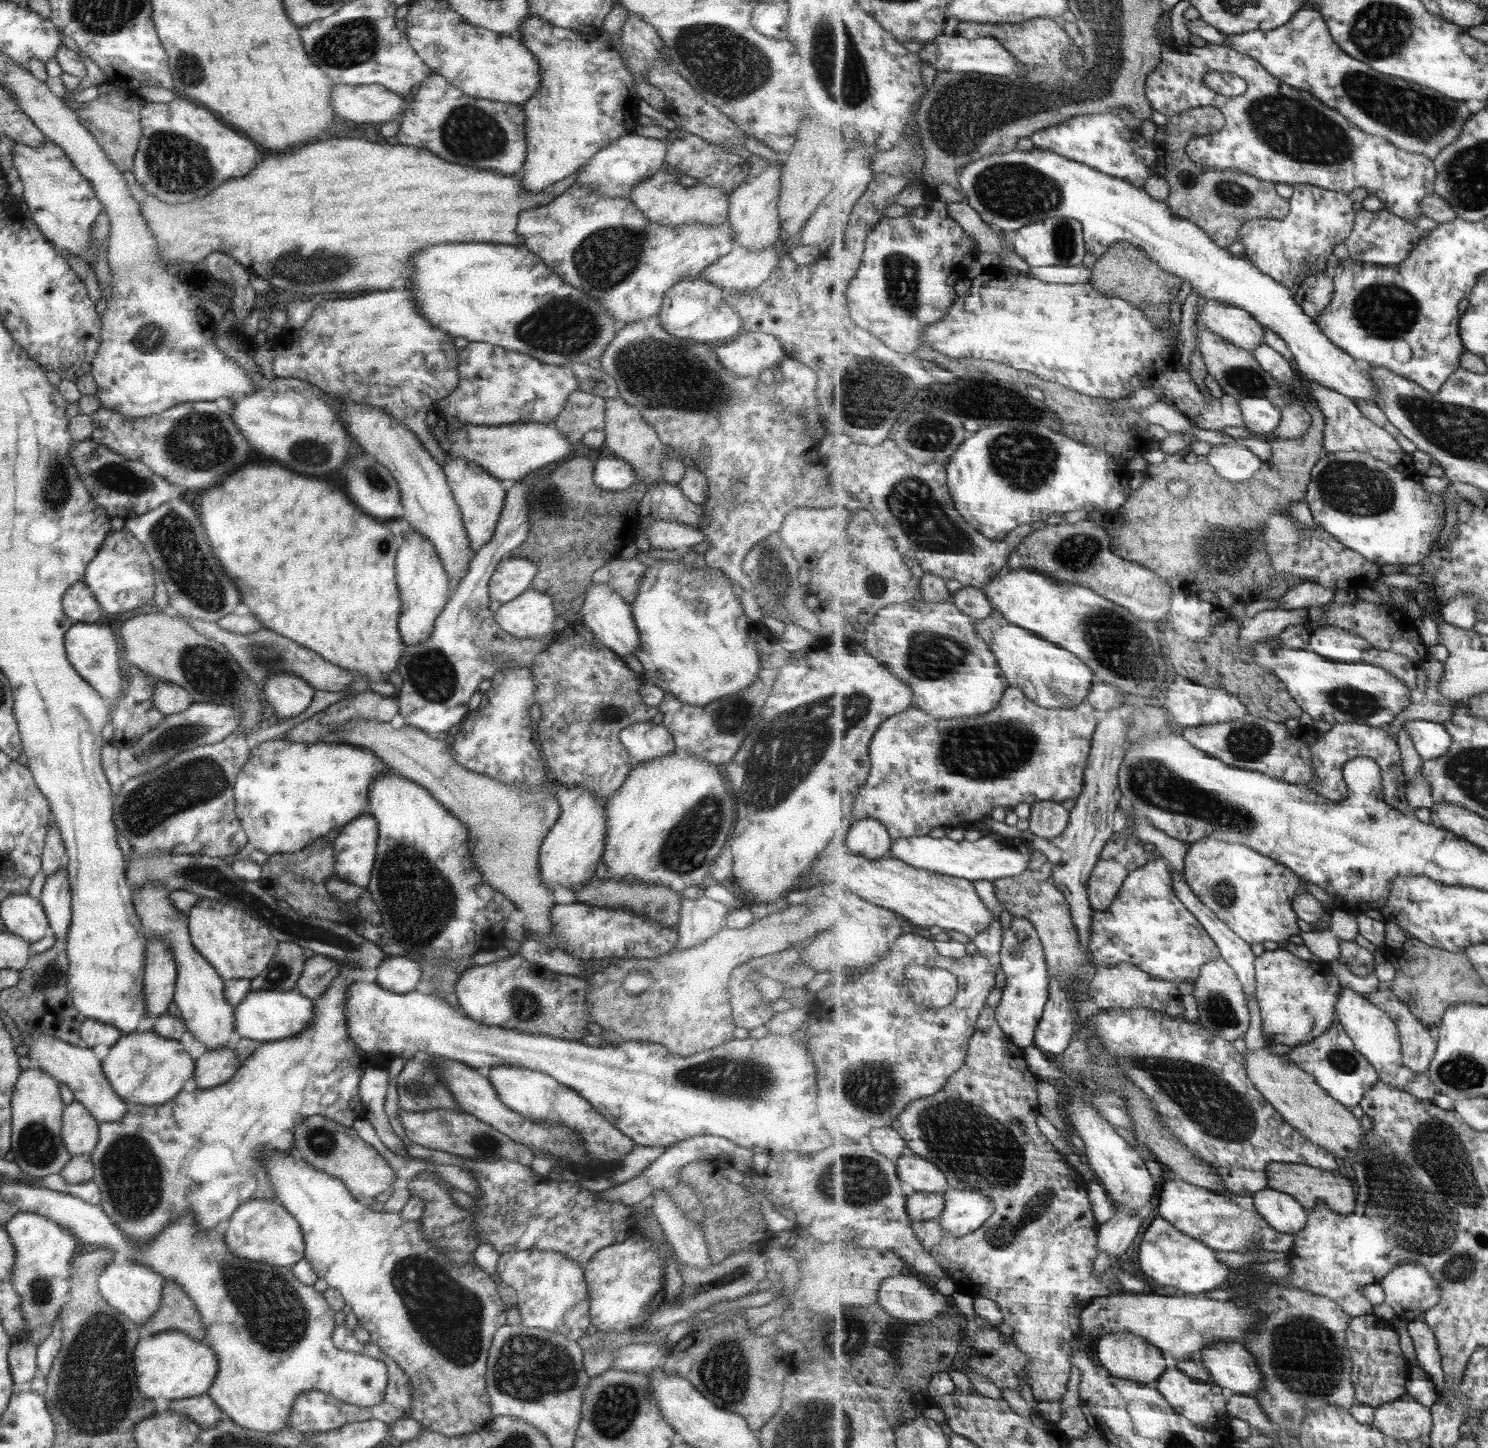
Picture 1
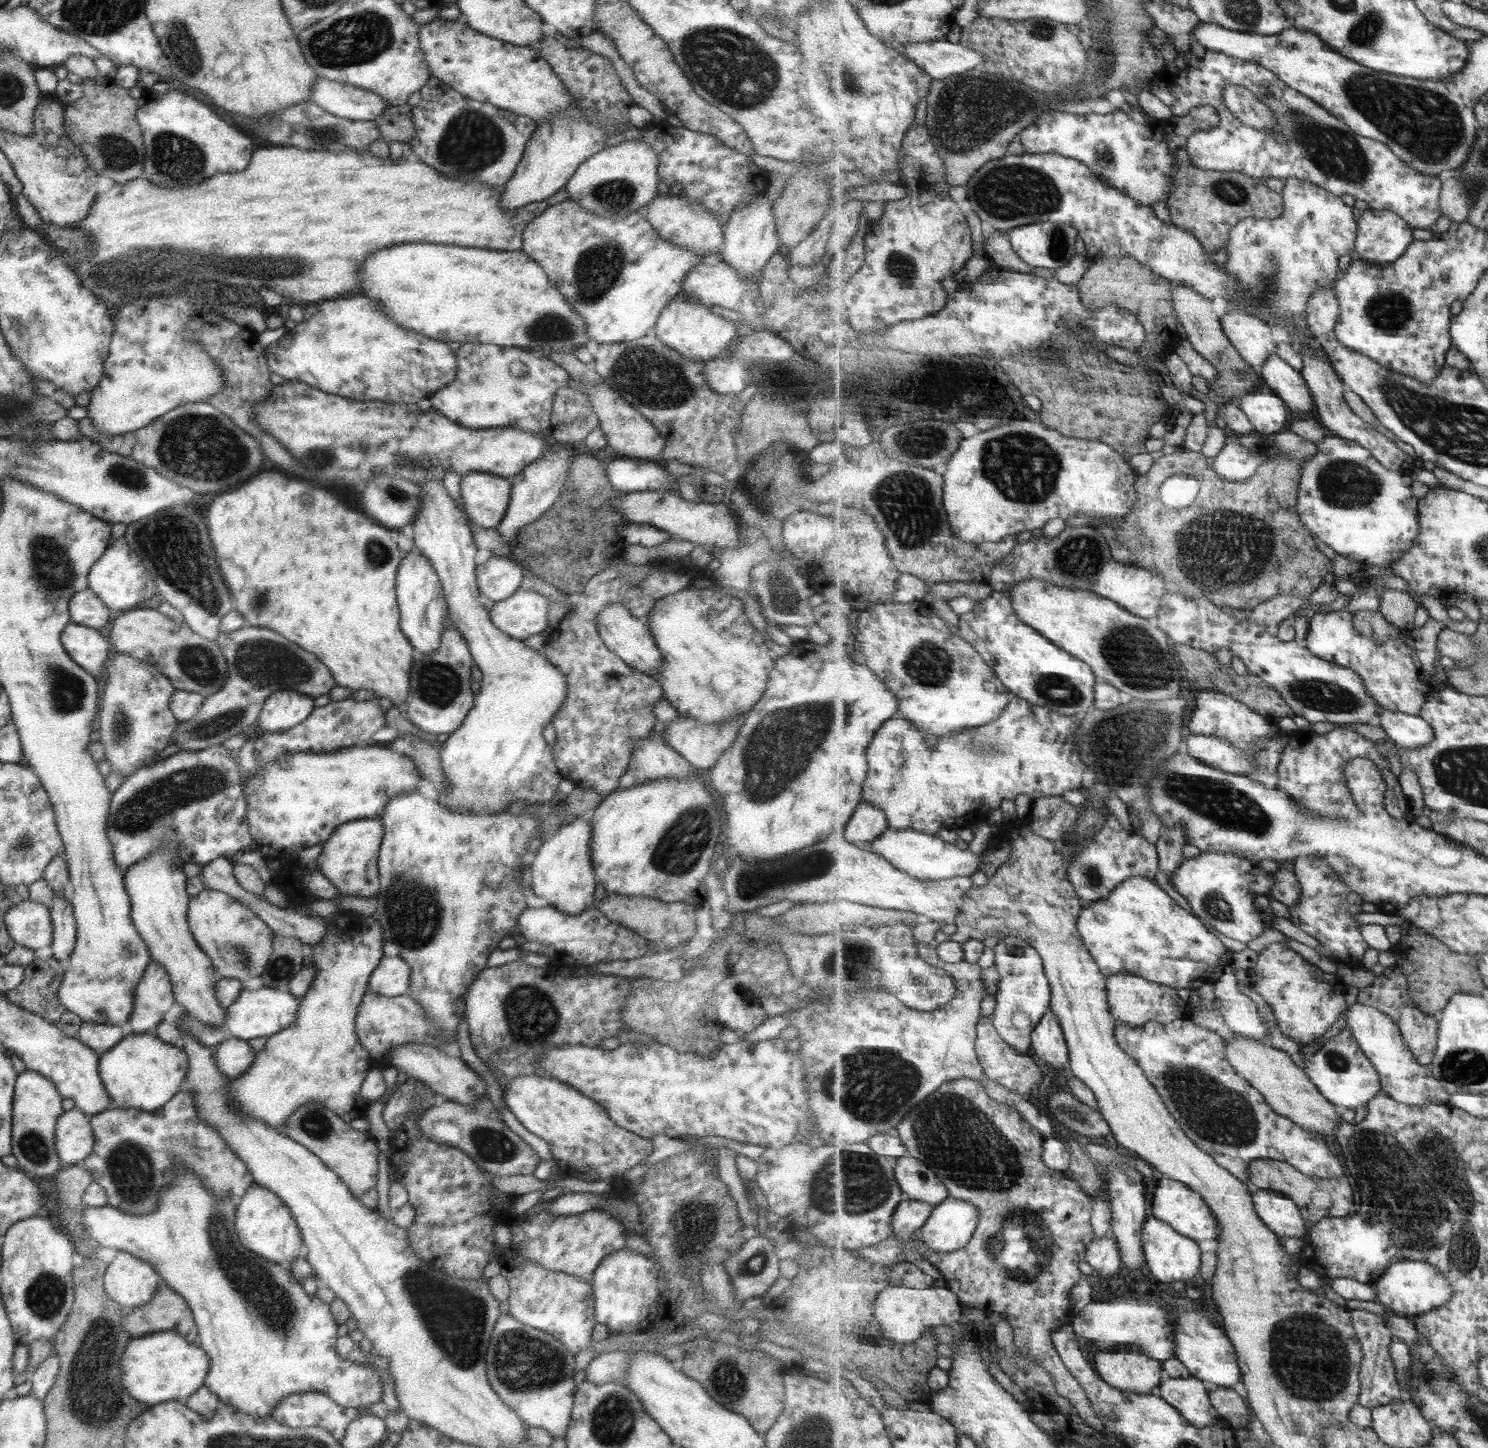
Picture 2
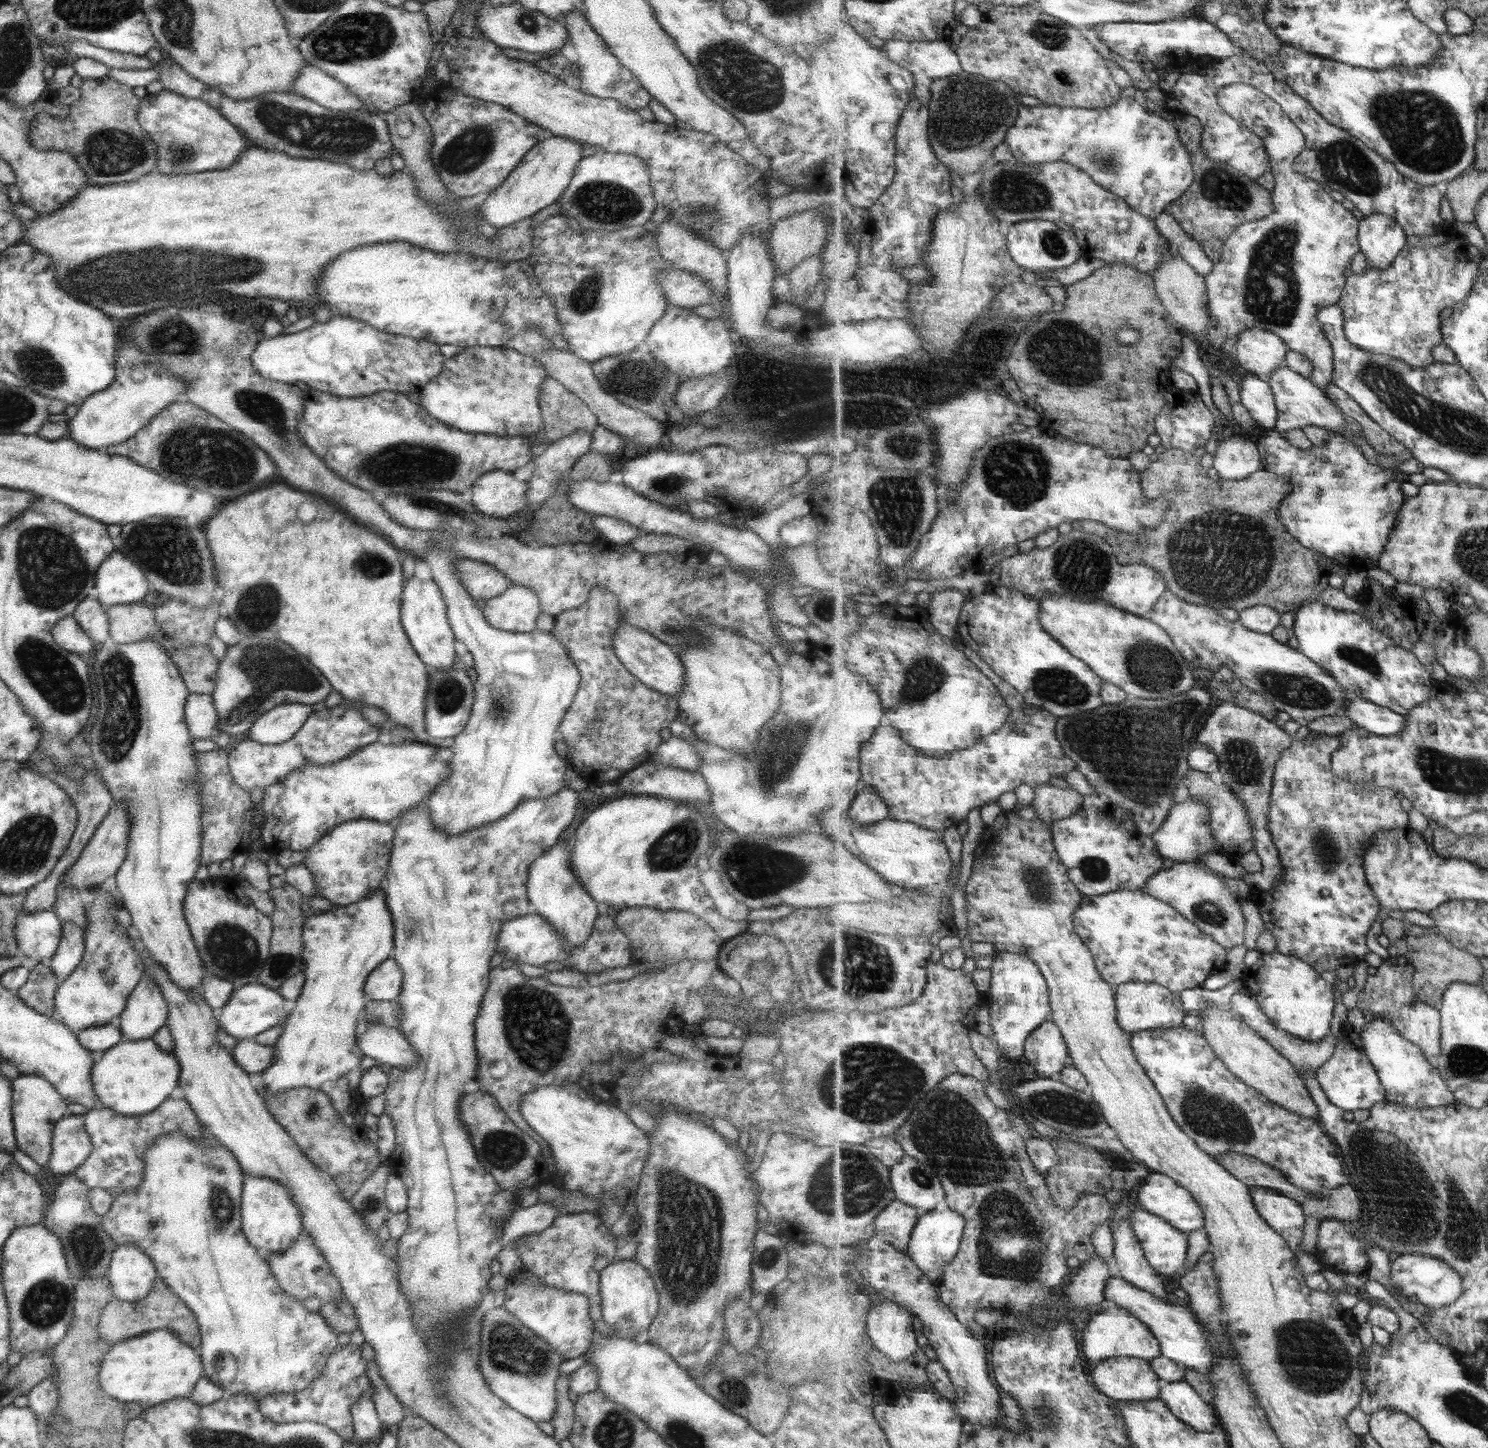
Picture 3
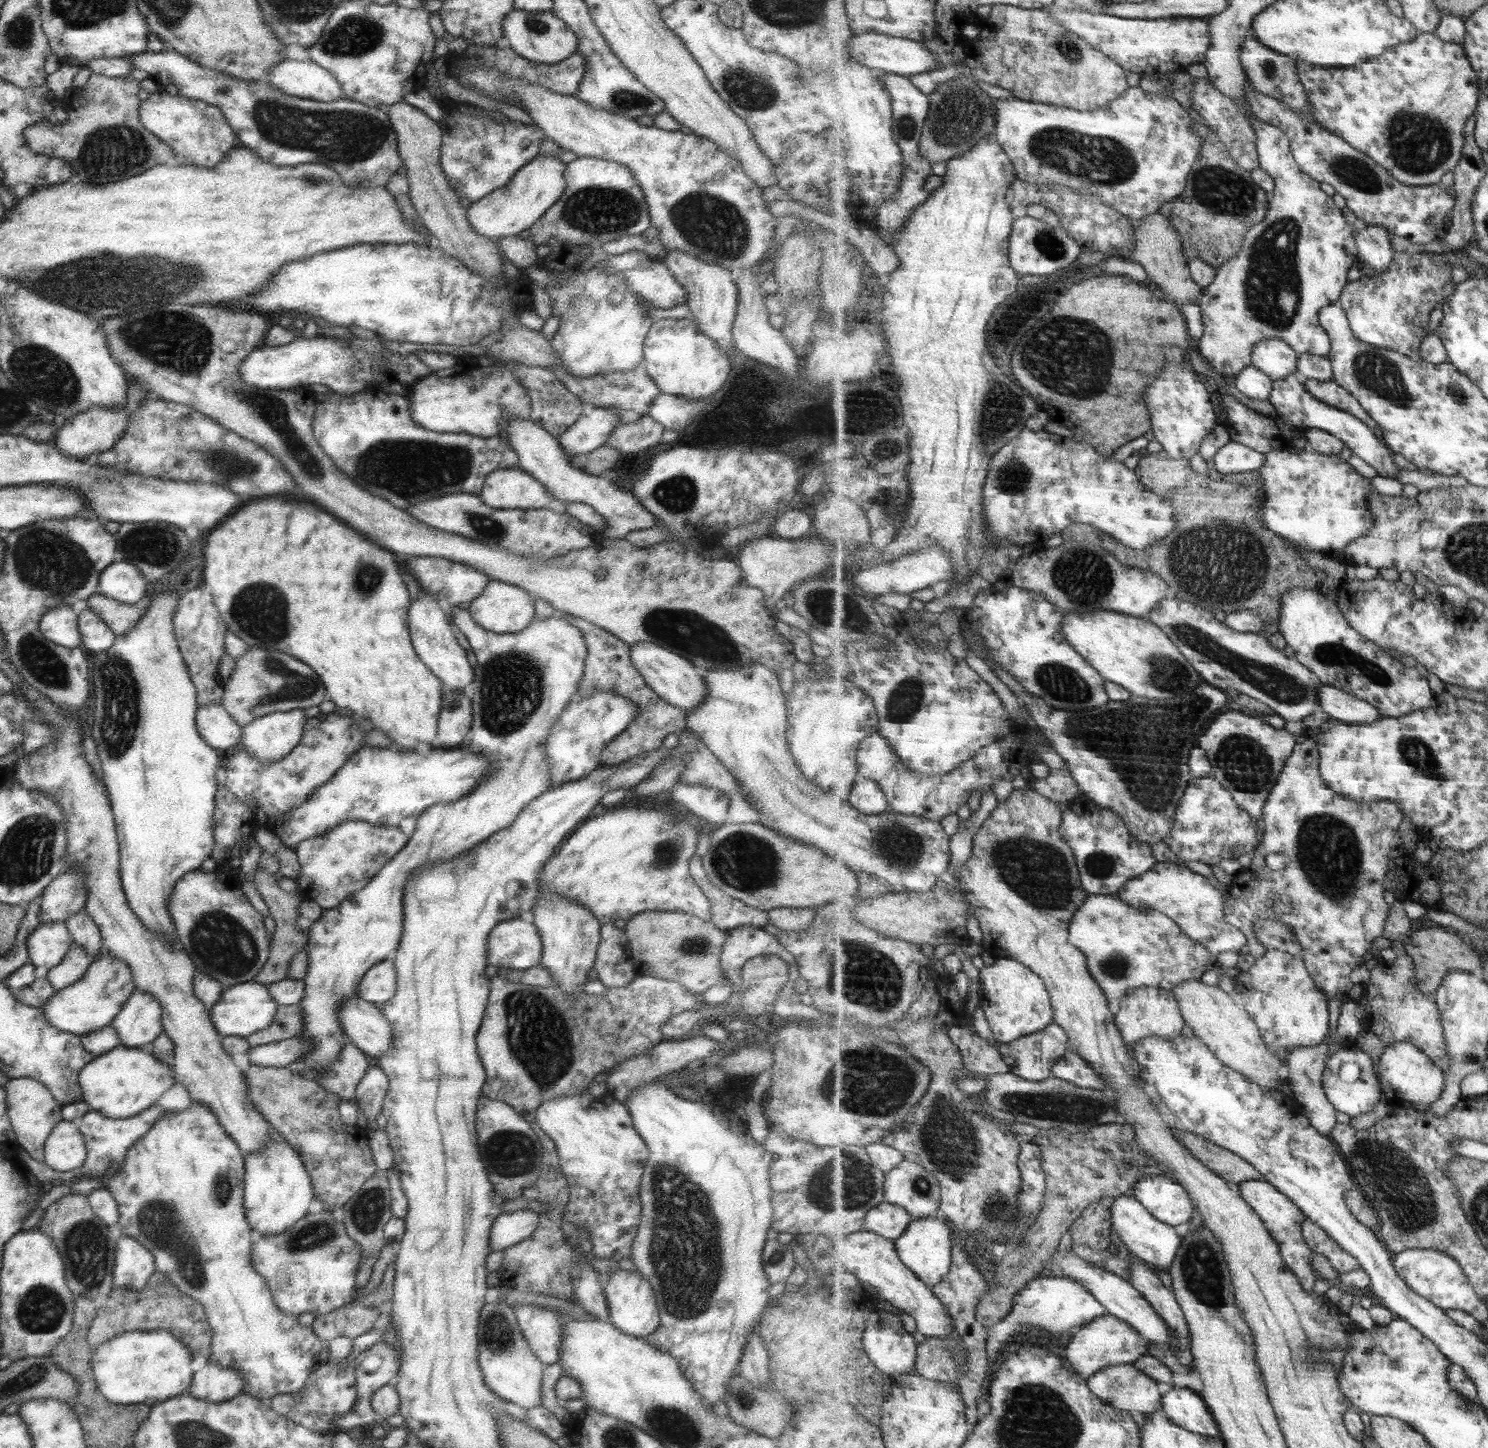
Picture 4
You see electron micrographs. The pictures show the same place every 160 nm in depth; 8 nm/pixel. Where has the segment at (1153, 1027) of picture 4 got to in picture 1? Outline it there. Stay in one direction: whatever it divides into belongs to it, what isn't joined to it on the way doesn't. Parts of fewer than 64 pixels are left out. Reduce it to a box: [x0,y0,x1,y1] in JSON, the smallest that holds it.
[1090,963,1183,1018]

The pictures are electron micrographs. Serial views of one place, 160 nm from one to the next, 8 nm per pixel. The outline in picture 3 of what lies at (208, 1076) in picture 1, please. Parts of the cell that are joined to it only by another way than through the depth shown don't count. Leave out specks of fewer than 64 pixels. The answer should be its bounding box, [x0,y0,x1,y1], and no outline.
[230,1039,274,1073]

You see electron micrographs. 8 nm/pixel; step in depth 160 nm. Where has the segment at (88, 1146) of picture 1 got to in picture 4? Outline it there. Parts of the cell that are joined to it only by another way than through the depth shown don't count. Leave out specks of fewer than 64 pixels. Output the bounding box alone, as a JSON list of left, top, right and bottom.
[42,1122,86,1172]

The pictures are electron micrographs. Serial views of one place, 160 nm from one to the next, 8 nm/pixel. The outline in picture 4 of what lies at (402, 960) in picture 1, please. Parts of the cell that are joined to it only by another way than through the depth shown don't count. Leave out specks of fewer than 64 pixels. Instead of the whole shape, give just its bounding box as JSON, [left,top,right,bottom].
[356,953,395,1006]

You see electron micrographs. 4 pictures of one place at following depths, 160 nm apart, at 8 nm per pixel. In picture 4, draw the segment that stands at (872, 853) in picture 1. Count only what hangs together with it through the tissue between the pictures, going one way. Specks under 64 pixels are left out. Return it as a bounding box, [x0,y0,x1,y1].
[849,777,890,814]

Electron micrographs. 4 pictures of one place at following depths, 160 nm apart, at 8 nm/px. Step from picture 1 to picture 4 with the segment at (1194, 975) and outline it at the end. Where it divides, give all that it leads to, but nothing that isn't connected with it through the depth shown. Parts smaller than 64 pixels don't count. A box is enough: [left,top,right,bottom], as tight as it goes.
[1070,895,1220,1000]

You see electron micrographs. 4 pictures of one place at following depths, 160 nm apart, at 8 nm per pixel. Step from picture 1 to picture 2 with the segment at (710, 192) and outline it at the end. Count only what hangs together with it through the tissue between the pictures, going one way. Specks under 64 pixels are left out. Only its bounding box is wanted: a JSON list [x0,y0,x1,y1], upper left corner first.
[646,193,722,256]

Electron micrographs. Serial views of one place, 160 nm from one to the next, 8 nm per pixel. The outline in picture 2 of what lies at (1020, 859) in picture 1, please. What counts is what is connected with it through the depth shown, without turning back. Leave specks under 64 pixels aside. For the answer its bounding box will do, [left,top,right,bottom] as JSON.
[866,829,983,880]

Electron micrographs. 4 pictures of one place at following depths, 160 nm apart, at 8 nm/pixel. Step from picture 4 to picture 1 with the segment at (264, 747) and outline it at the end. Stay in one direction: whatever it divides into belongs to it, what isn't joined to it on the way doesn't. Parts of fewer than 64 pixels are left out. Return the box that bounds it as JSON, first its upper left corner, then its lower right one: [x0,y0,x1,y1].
[260,672,313,720]

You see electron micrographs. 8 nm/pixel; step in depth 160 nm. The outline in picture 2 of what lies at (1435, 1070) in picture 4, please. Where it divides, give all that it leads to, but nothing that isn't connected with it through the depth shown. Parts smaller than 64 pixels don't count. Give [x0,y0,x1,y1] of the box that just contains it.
[1347,1002,1451,1107]

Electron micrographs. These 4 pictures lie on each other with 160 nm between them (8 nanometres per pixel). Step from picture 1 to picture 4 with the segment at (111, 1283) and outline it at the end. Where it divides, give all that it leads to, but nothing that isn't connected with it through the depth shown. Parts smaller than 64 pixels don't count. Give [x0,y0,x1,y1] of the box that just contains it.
[114,1234,154,1291]

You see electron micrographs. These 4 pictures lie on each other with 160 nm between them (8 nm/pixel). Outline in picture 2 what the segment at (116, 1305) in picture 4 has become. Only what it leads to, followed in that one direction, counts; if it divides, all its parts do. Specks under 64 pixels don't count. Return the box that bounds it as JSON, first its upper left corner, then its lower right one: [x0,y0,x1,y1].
[123,1281,196,1343]

